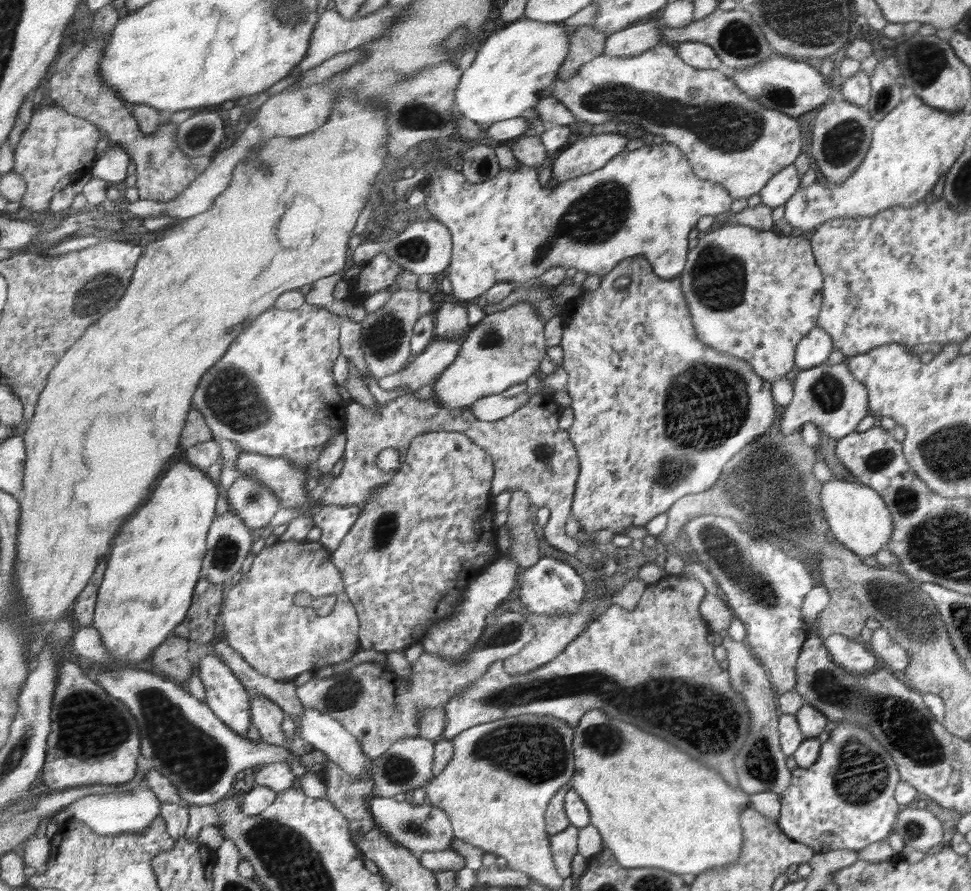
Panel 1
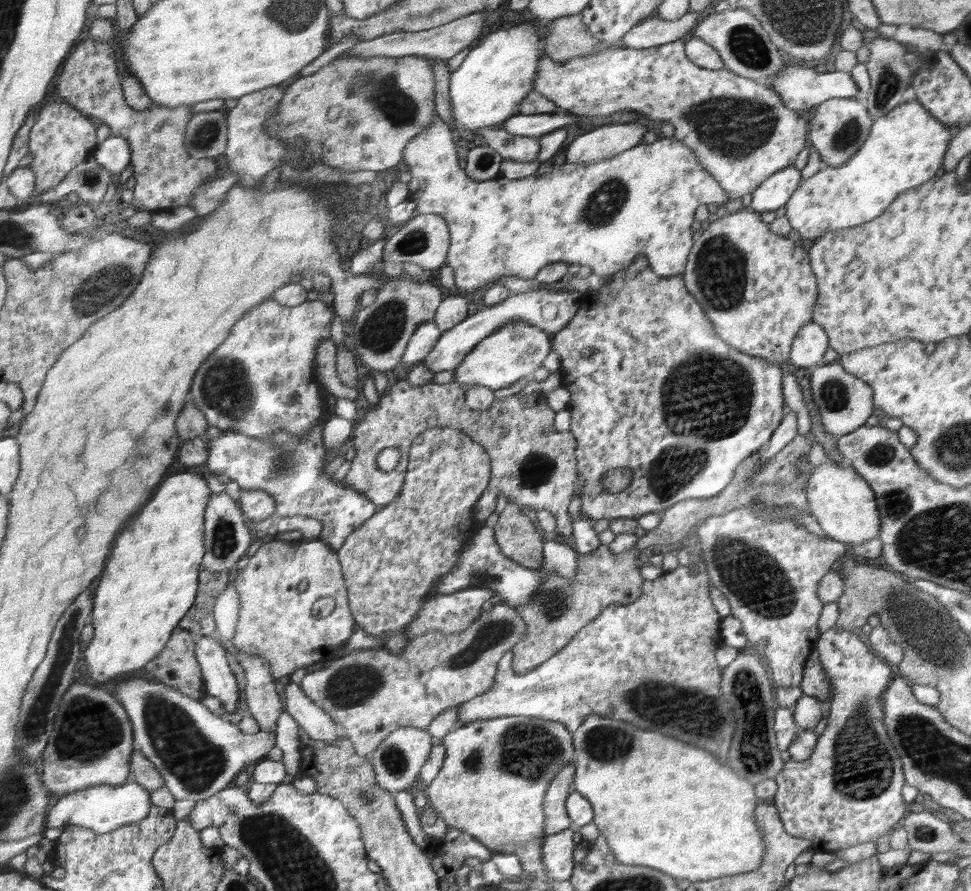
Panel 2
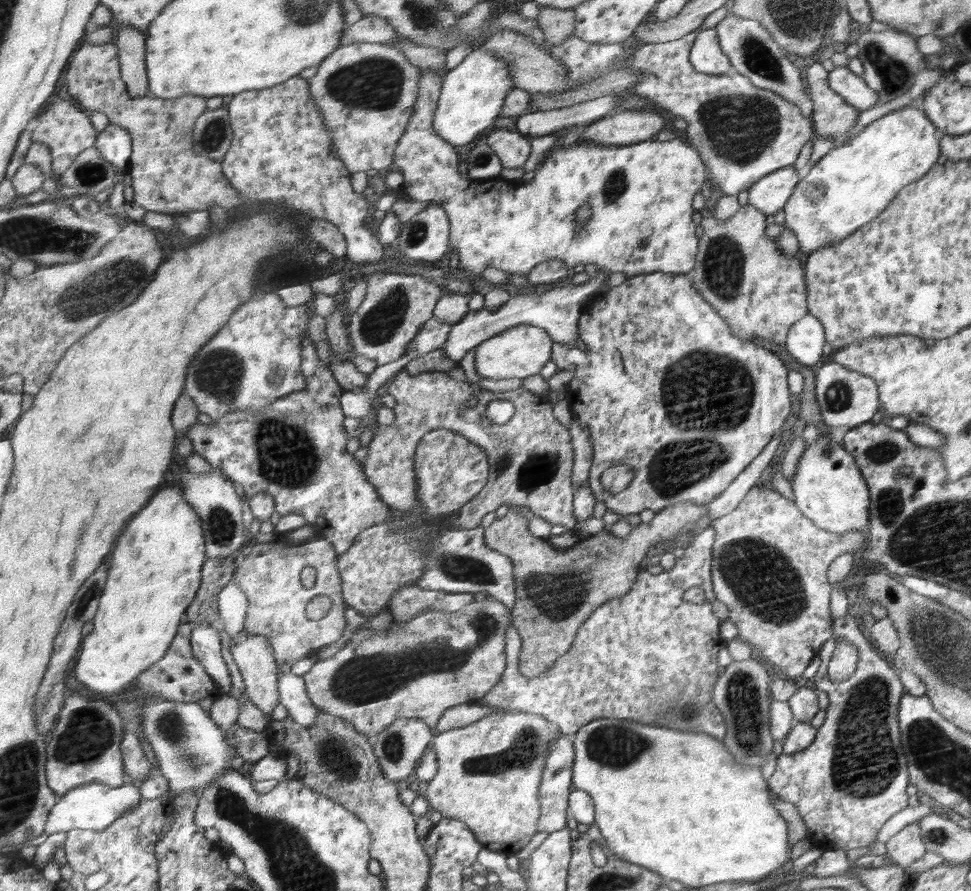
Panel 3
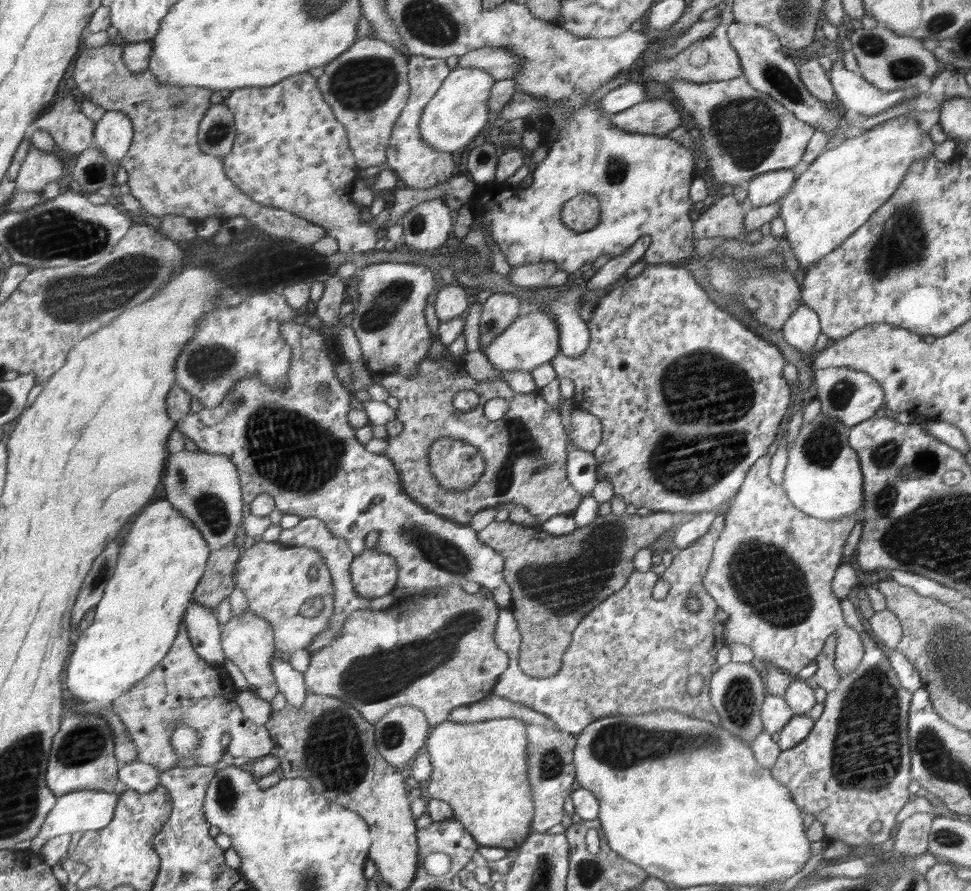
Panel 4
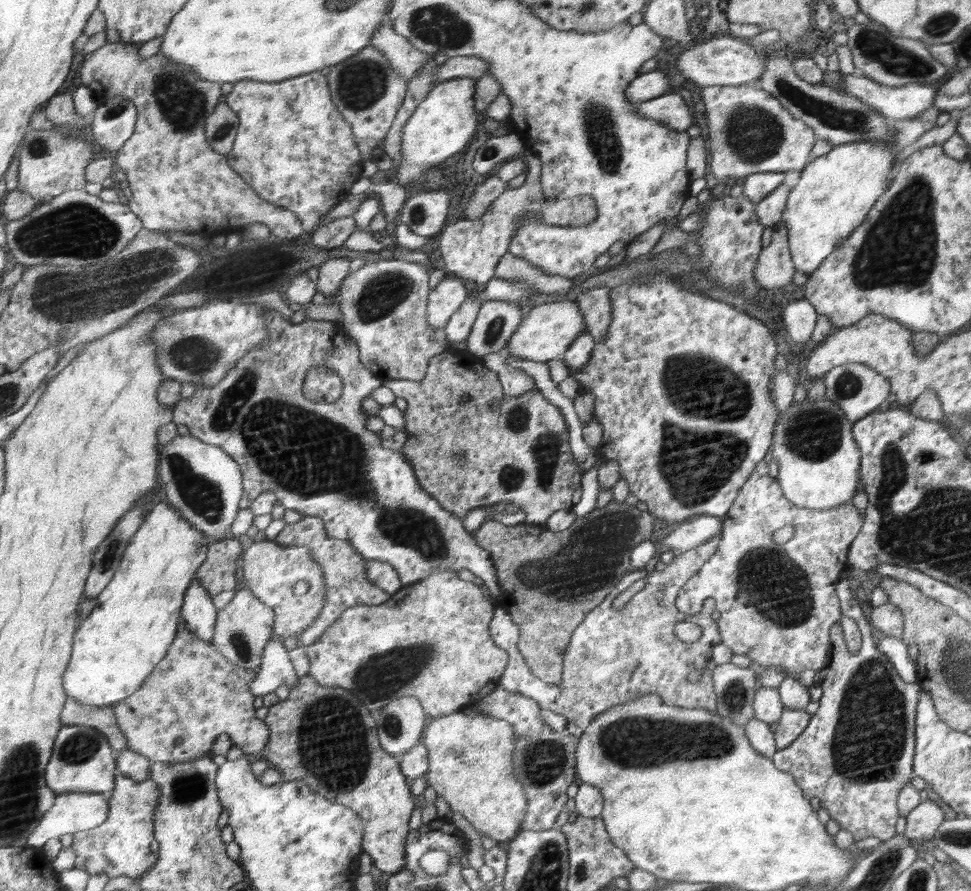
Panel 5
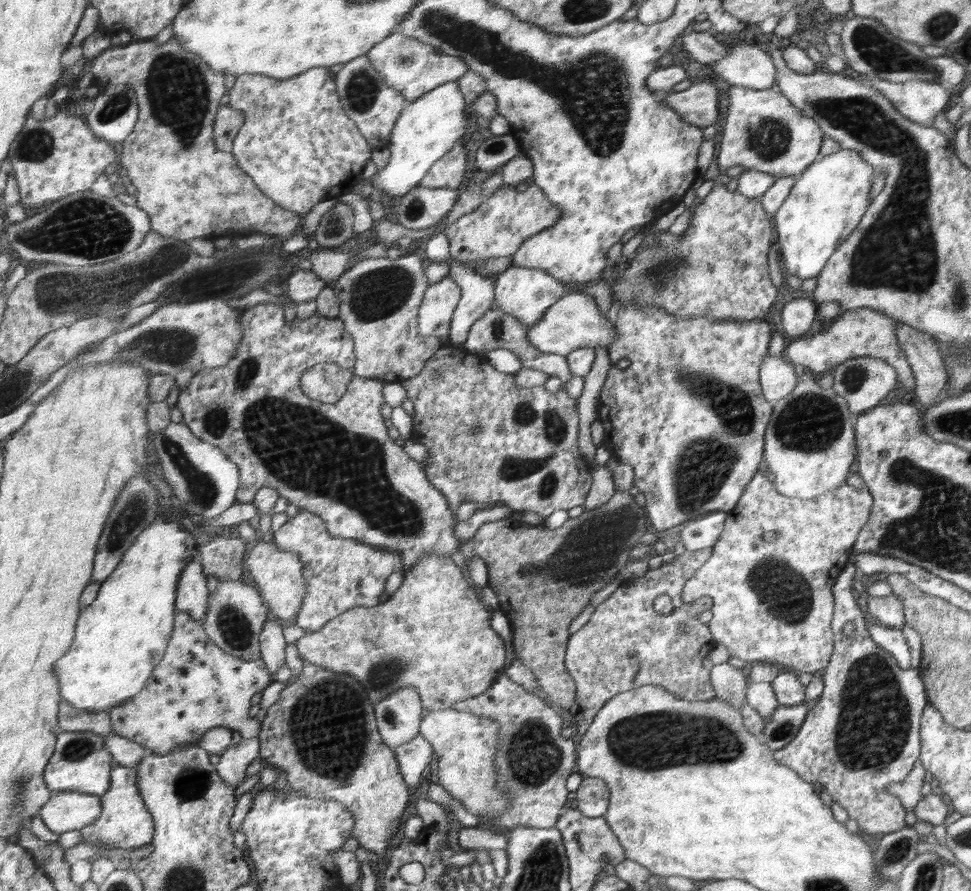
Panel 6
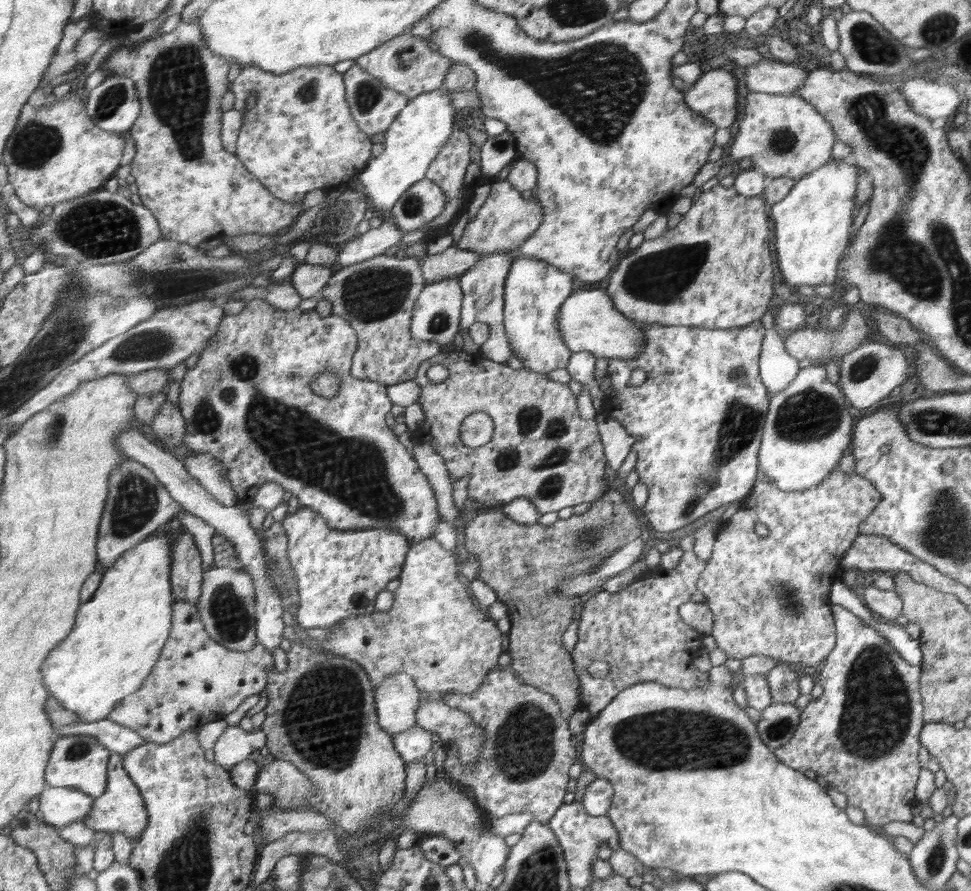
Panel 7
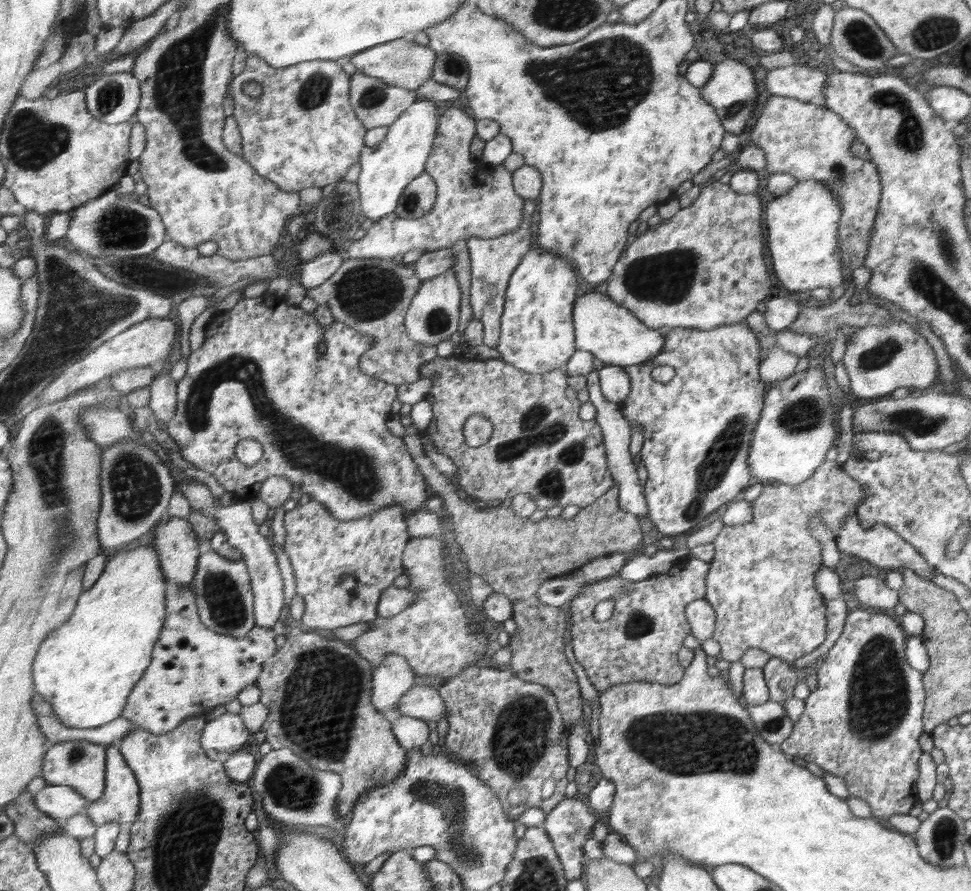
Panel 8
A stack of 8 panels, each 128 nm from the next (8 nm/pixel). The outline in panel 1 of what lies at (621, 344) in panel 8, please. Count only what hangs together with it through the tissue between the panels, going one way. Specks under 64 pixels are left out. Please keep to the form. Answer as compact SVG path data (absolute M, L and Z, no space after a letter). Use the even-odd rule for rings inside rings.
M518 302L502 312L486 315L470 330L459 357L434 381L434 395L447 408L474 405L480 398L501 394L513 384L524 383L539 369L546 354L544 322L530 302Z

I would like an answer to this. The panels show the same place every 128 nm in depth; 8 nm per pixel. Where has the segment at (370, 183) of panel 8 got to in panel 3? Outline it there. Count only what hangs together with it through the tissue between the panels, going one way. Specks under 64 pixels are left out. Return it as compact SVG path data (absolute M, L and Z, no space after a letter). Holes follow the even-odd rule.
M473 49L454 69L448 70L434 111L434 130L447 143L463 146L472 142L478 132L486 130L502 112L504 99L515 87L509 66L492 52Z

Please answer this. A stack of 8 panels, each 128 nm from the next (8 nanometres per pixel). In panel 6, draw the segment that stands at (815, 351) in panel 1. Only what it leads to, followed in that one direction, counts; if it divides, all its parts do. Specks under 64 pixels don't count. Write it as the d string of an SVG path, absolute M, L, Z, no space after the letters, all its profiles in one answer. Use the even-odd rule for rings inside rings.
M798 296L785 304L782 310L781 333L787 340L806 336L815 323L816 305L812 301Z

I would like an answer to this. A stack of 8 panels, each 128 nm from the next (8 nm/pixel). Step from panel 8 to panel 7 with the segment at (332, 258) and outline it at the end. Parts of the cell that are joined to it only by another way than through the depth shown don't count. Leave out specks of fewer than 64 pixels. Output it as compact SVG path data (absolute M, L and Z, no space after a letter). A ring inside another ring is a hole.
M304 262L294 270L289 280L294 285L300 299L306 300L317 297L337 269L337 263L333 266L322 266L321 264L306 264Z

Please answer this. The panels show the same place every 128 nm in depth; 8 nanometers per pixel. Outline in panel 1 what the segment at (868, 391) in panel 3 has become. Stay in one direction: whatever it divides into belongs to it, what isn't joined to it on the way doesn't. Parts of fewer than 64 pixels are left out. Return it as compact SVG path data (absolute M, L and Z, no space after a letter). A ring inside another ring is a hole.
M845 361L830 366L828 363L804 371L795 371L793 378L792 400L783 408L780 415L780 434L790 436L799 432L804 426L816 426L828 437L842 439L856 430L856 424L868 414L869 394L867 385L854 378L848 372Z

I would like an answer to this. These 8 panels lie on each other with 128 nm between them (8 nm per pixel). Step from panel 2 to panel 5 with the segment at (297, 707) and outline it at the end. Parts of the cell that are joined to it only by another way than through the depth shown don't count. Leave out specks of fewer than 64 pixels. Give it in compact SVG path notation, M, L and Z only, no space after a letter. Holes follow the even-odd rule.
M273 635L266 643L258 677L250 684L251 693L264 696L275 692L285 684L289 689L297 684L299 677L288 657L288 650L284 647L283 639Z

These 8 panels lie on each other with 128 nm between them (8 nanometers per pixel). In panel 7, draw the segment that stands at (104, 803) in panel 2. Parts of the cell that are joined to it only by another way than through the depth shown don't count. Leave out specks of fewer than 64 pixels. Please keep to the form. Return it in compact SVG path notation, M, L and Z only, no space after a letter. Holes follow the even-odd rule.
M48 787L41 796L40 811L48 824L62 829L84 821L92 813L97 799L82 790Z

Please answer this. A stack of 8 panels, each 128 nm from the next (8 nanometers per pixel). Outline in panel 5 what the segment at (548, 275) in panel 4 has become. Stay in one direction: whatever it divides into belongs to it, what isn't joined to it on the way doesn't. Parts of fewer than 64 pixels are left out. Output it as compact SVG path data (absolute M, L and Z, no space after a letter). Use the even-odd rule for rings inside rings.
M507 252L496 265L495 277L530 282L540 294L558 292L564 295L568 294L573 286L571 278L543 273L527 260L518 258L511 252Z

